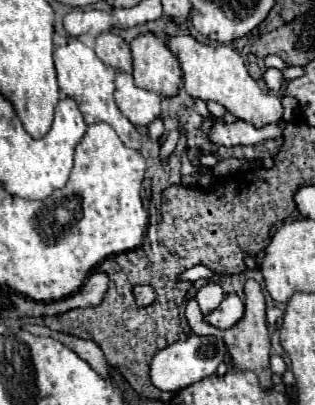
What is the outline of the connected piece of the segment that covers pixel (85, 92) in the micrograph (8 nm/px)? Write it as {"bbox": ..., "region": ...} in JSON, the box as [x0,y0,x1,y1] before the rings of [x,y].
{"bbox":[53,38,141,148],"region":[[[69,38],[69,42],[65,46],[55,48],[53,52],[53,60],[55,60],[55,68],[57,68],[57,80],[59,80],[59,88],[63,92],[63,96],[69,96],[73,100],[77,100],[83,118],[87,124],[95,124],[95,122],[107,122],[113,126],[113,130],[117,132],[117,136],[121,138],[121,142],[129,148],[141,148],[141,136],[137,132],[137,128],[123,116],[123,112],[117,108],[115,100],[113,100],[113,92],[115,92],[115,74],[117,70],[103,64],[95,50],[85,46],[79,38]]]}

